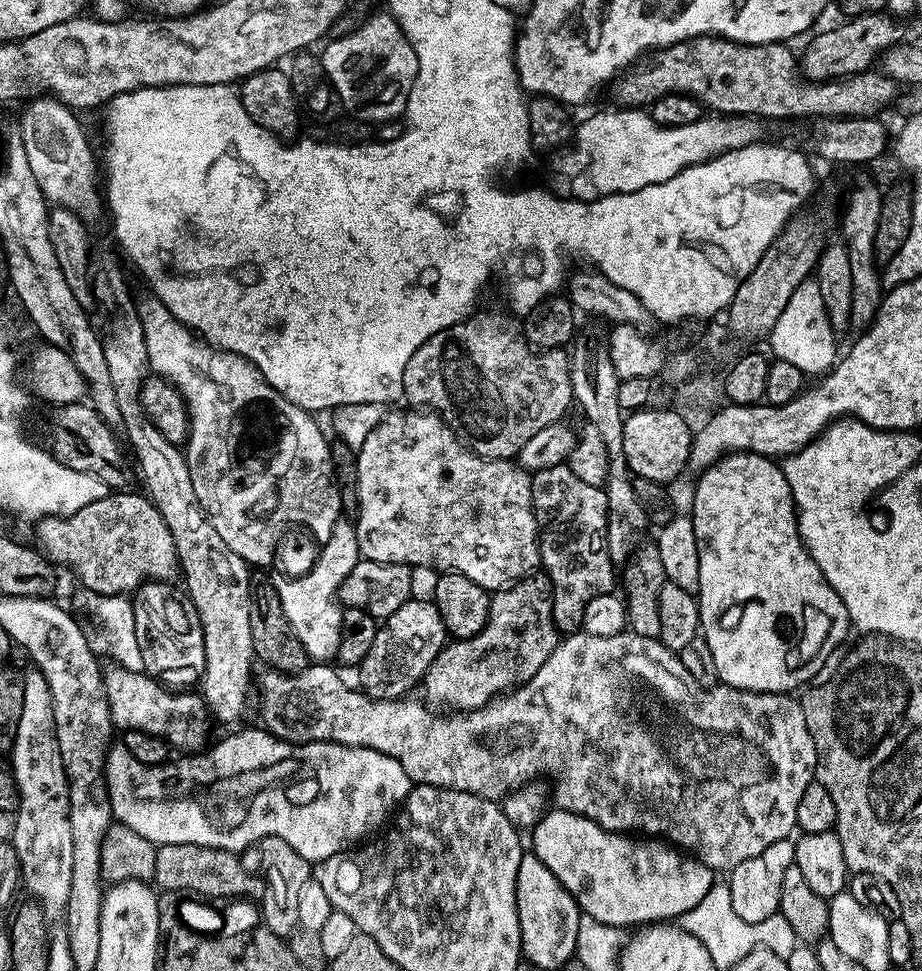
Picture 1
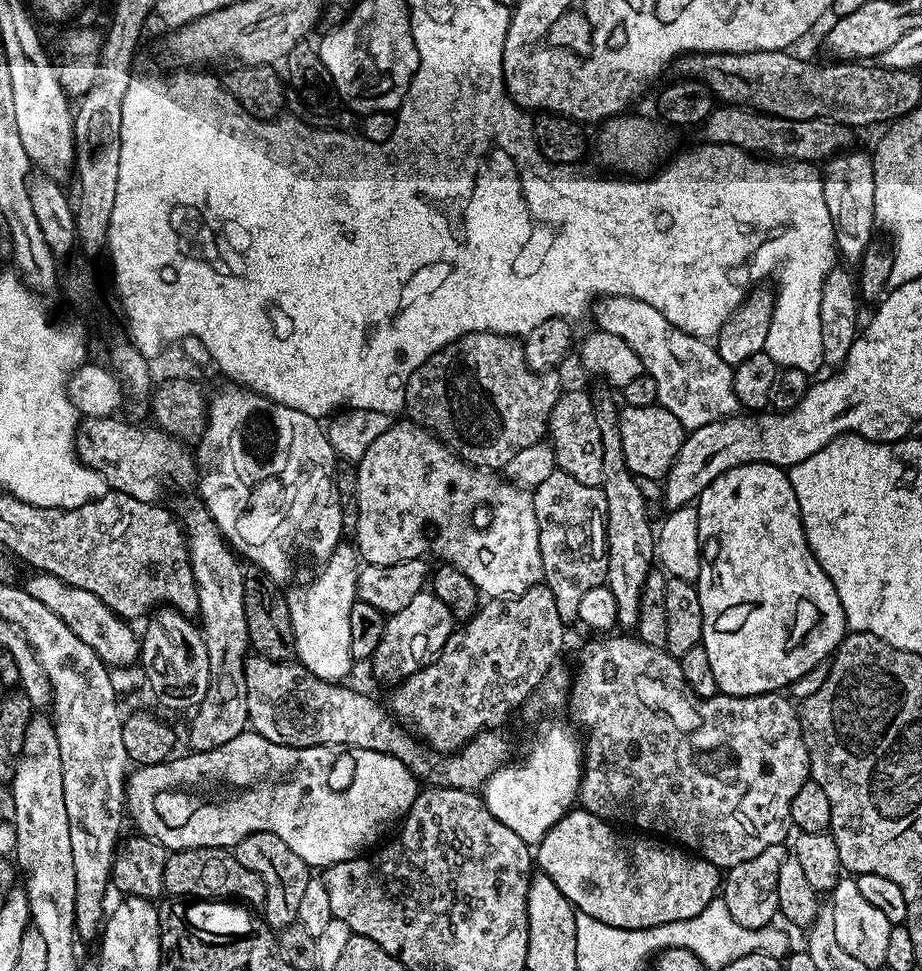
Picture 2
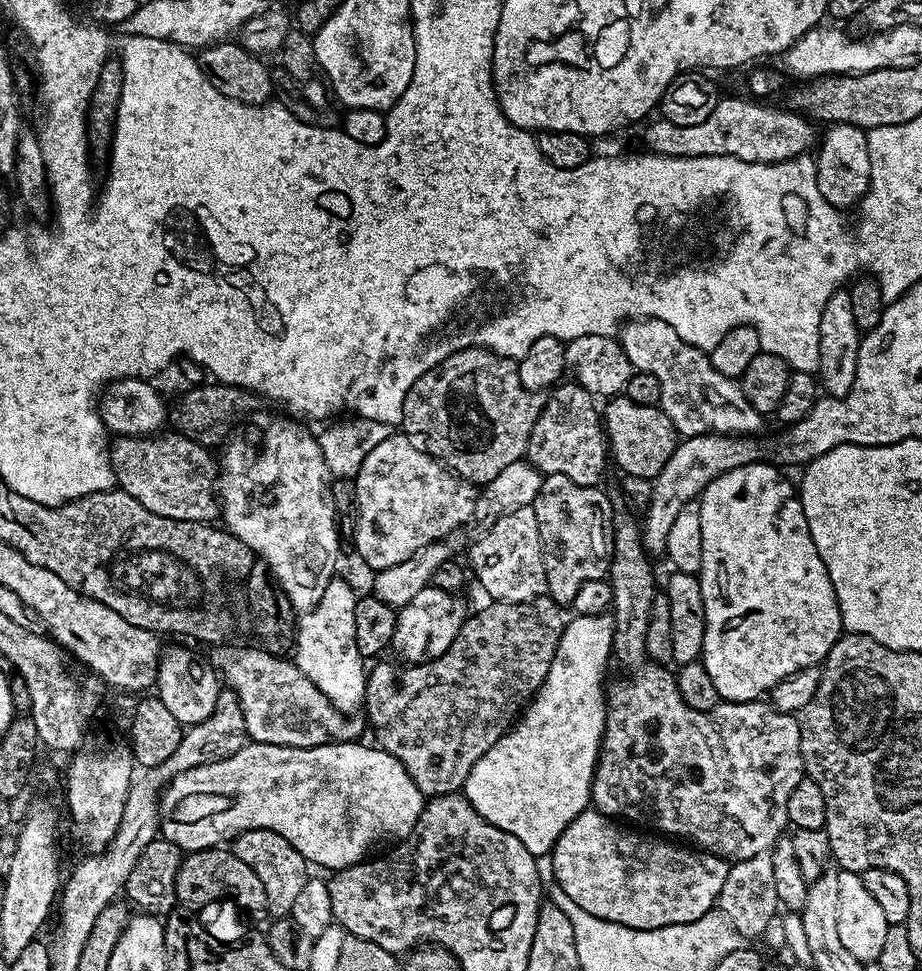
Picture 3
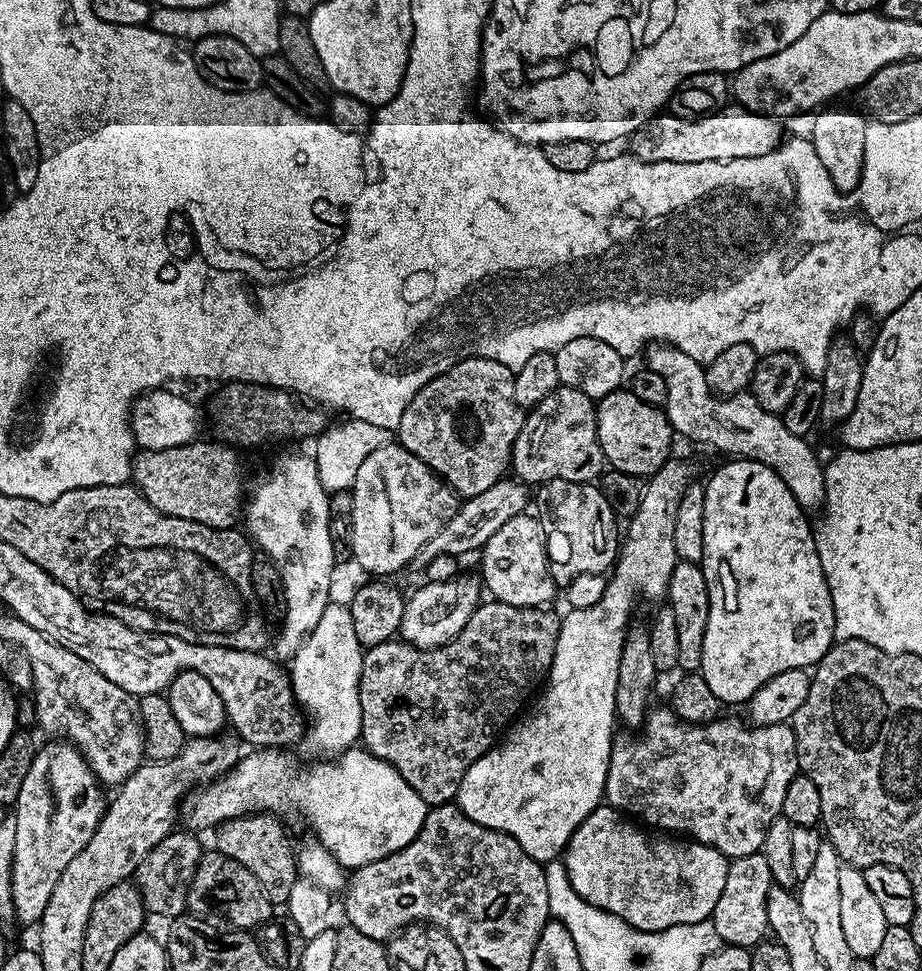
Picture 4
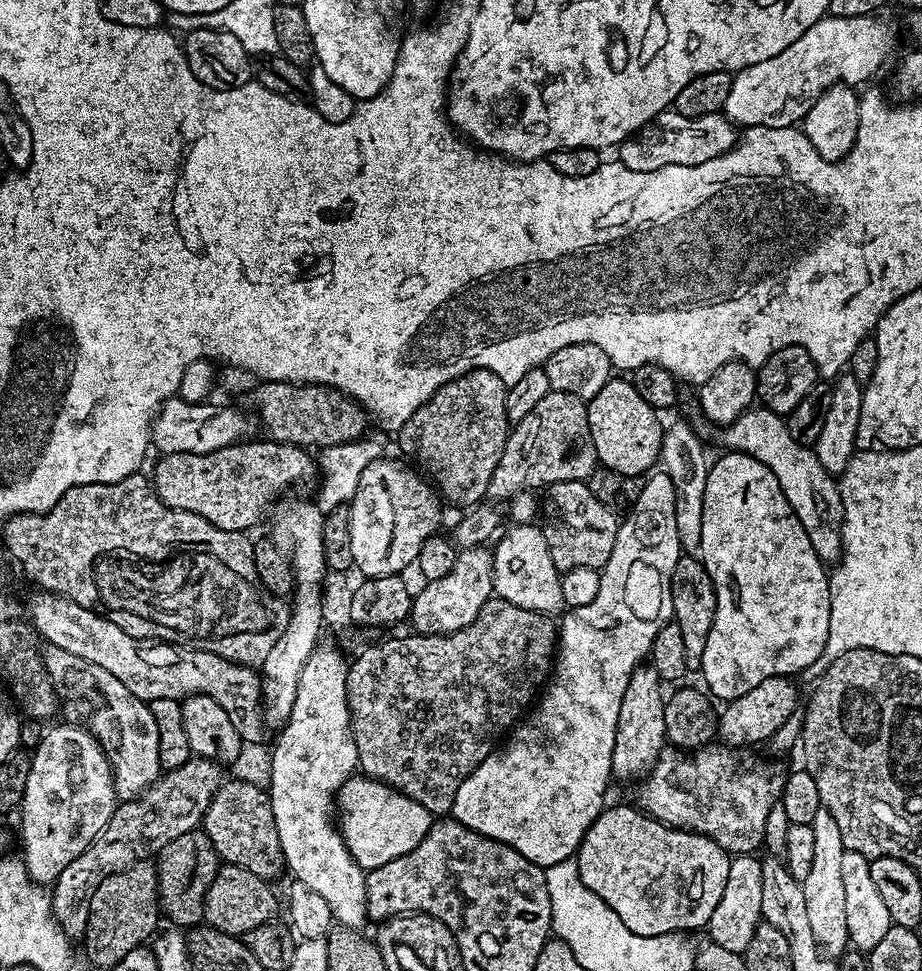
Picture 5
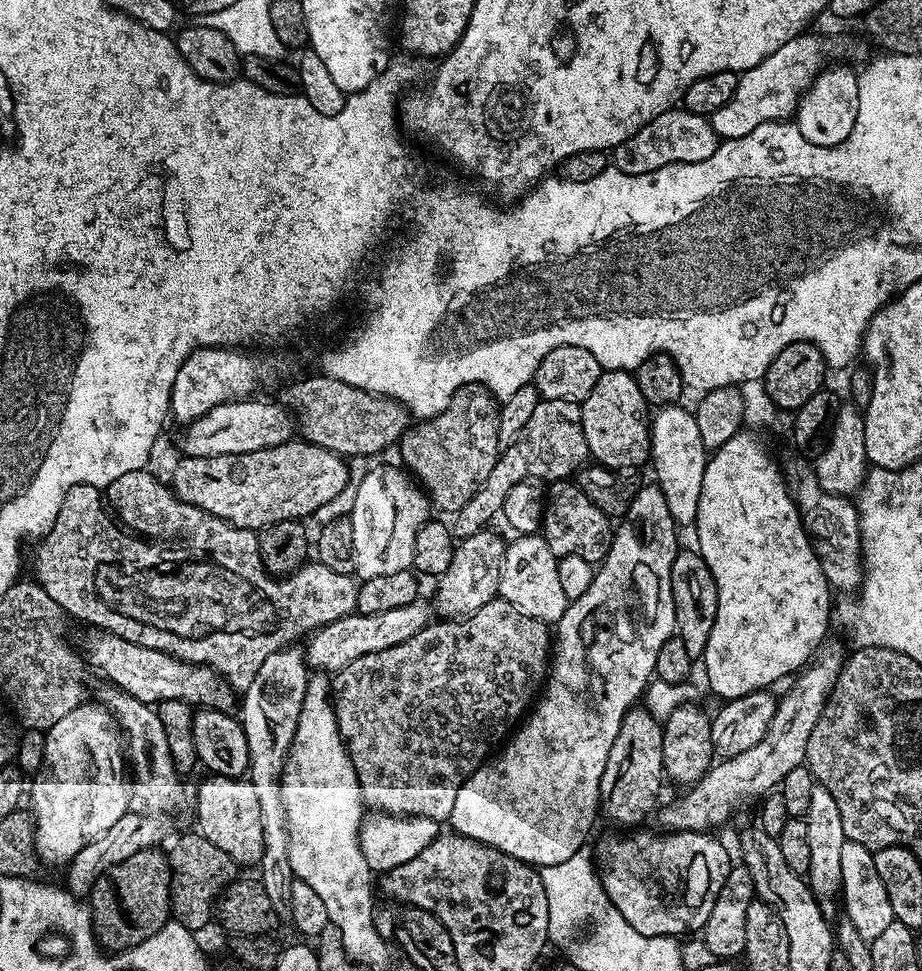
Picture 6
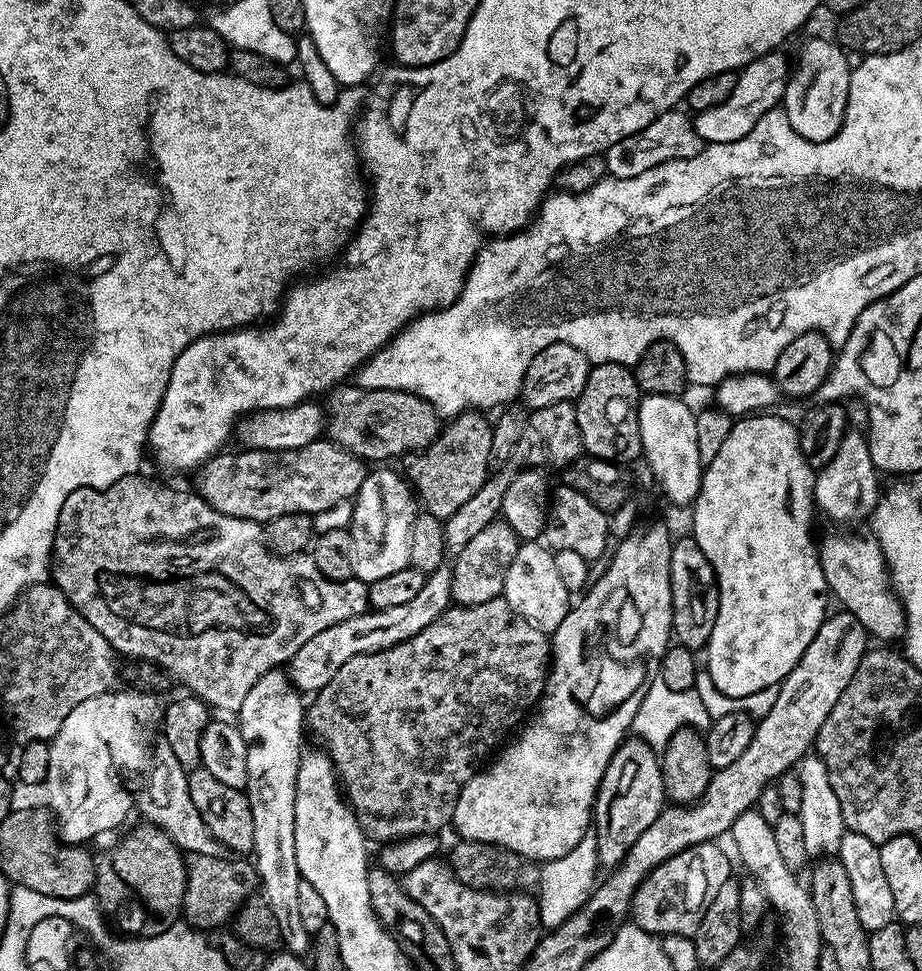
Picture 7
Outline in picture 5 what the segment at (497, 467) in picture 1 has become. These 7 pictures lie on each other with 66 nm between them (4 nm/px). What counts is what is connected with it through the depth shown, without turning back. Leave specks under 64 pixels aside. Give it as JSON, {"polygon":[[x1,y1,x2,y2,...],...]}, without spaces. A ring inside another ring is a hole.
{"polygon":[[381,458,370,462,370,466,366,466,366,470,362,470,358,490,350,505,352,513,350,514,346,547,352,551,351,563,362,572,365,578,394,576,403,573,405,571,403,568,408,568,411,564,413,567,419,561,422,546,431,536,437,535,439,528,436,527,440,524,442,500,437,489,415,467,409,466,403,459,400,459,401,461,388,459],[535,523,517,524,510,527,504,537,501,535,495,541,492,553,492,591,499,599,514,602,514,606,556,614,556,611,564,608,560,585,562,574,550,558,543,531,536,527]]}

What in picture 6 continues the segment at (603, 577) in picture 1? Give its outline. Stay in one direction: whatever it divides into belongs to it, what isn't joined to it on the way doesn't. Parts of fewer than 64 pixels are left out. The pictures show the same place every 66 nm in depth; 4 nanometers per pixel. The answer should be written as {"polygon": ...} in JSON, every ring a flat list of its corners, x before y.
{"polygon":[[571,479,553,480,546,488,542,535,550,546,550,550,559,558,561,556,577,556,586,558,594,566,604,559,608,548,612,545,614,531,613,521]]}

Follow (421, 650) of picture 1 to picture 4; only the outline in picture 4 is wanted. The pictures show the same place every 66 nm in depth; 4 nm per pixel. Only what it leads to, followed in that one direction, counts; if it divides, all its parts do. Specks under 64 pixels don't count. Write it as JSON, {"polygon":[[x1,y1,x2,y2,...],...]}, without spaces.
{"polygon":[[457,574,452,580,442,582,424,582,413,596,409,595,404,601,402,626,398,633,399,639,415,648,437,648,449,644,460,633,462,626,470,622,474,610,482,603,482,580,479,575,464,576]]}

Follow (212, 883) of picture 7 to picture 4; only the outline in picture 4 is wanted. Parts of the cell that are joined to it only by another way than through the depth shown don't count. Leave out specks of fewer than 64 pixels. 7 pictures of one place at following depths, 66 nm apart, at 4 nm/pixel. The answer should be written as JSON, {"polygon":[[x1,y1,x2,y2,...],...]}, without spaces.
{"polygon":[[174,830,142,862,134,873,134,883,142,894,142,902,149,913,156,916,175,918,185,915,188,907,188,887,196,873,196,867,202,855,202,847,195,840,193,833,188,830]]}

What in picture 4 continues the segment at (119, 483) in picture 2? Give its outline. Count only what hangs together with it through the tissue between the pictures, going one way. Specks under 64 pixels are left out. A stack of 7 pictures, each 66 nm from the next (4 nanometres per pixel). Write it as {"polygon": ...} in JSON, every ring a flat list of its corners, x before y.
{"polygon":[[223,442,200,443,184,444,181,448,170,450,141,451,132,461,131,483,143,494,146,502,150,502,150,506,154,506,154,510,162,514,174,518,186,518,190,522,198,522,202,526,211,528,233,527,237,523,235,520,241,519,242,505,246,500,244,464,236,453,239,451]]}

